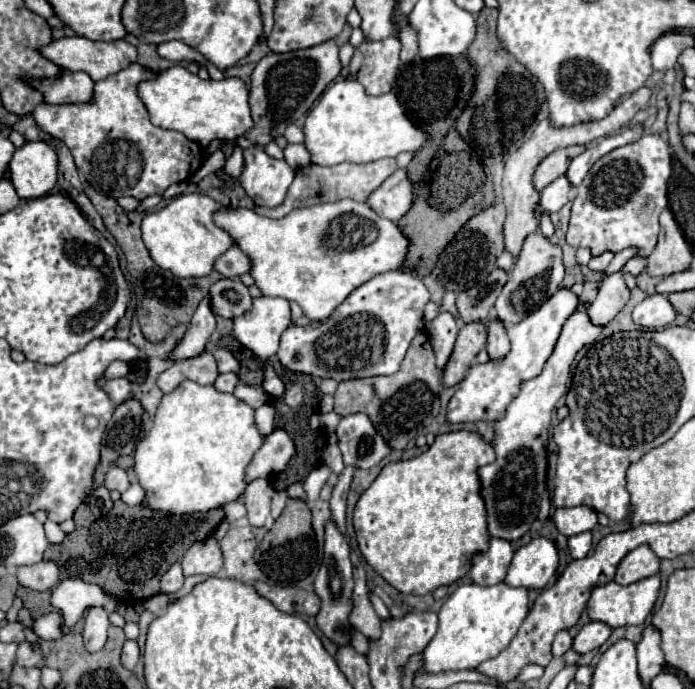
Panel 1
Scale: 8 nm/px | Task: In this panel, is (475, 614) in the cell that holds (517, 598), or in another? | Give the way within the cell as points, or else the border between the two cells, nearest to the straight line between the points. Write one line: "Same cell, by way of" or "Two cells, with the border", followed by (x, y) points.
Same cell, by way of (496, 609)

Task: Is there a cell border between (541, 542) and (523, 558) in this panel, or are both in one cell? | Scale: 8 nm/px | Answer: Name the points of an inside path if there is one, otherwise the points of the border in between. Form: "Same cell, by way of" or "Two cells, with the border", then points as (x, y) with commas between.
Same cell, by way of (538, 554)

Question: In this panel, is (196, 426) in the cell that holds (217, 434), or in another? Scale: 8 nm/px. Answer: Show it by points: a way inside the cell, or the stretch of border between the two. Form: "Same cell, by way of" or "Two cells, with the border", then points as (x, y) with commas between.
Same cell, by way of (206, 426)

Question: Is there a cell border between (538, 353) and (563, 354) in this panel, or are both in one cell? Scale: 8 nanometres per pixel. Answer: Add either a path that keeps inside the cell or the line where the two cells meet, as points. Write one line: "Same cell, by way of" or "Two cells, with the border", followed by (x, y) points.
Two cells, with the border (520, 388), (524, 381), (529, 381), (542, 373), (546, 361), (552, 355), (554, 347), (560, 338), (563, 326), (572, 316)

